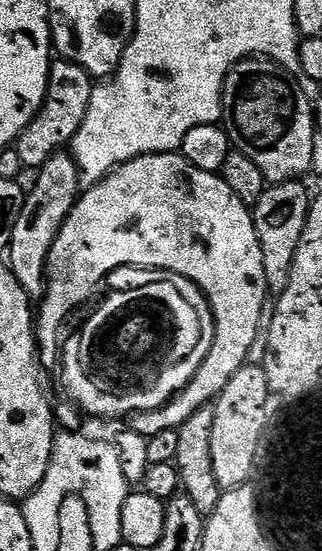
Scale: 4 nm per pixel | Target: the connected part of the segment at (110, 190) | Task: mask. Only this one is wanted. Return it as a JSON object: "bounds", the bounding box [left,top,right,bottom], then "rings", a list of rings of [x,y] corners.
{"bounds":[36,152,268,438],"rings":[[[149,152],[143,156],[137,156],[121,164],[114,172],[109,172],[100,183],[85,189],[79,195],[78,201],[74,203],[74,209],[68,214],[68,218],[64,222],[60,234],[56,234],[56,242],[52,242],[52,250],[48,254],[48,262],[46,263],[46,295],[41,297],[40,307],[36,312],[38,347],[43,361],[50,360],[53,356],[55,359],[56,353],[59,351],[60,345],[64,340],[62,327],[65,326],[66,319],[97,290],[98,283],[109,272],[114,272],[117,268],[122,267],[159,268],[162,271],[159,273],[182,276],[185,280],[192,281],[206,295],[206,301],[210,304],[210,313],[214,315],[214,341],[204,358],[204,362],[200,366],[200,370],[196,370],[196,374],[192,374],[188,386],[184,386],[184,390],[177,392],[164,406],[160,406],[154,410],[136,412],[128,420],[129,431],[147,438],[156,434],[164,434],[164,430],[177,432],[180,426],[184,426],[184,422],[188,422],[188,418],[192,418],[192,414],[196,414],[196,410],[200,410],[200,406],[204,406],[218,399],[218,395],[222,393],[224,386],[228,386],[228,382],[232,378],[232,374],[236,374],[236,370],[246,367],[248,350],[252,350],[252,341],[256,339],[256,330],[262,321],[262,311],[266,303],[268,303],[268,289],[266,287],[266,279],[264,278],[264,258],[260,254],[260,238],[256,234],[256,226],[254,225],[254,217],[251,209],[244,202],[240,202],[240,198],[236,198],[236,194],[232,194],[228,182],[224,182],[219,173],[205,172],[196,166],[192,166],[192,162],[185,160],[178,152]]]}

